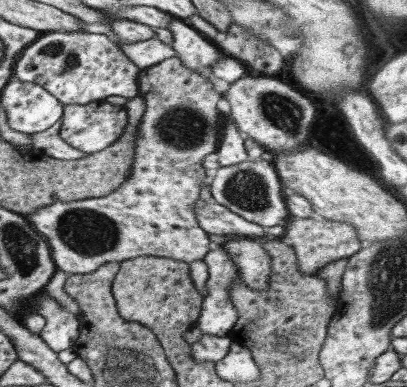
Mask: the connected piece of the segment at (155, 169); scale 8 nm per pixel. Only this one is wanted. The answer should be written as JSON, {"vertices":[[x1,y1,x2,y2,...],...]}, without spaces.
{"vertices":[[176,56,166,59,160,64,142,69,141,73,139,73,138,83,139,95,145,99,147,108,138,128,135,158,129,178,118,187,116,191,104,196,103,198,92,198,70,202,54,202,26,215,26,218,31,222,33,227,36,228,48,242,51,249,51,256,57,269,61,269,67,275,90,274,96,271,100,266,105,265,105,263,110,263,111,261,121,262,140,256,169,257,170,259,189,264,196,260,204,260,206,254,214,248,214,245,210,241,209,234,198,225,194,208,195,202,198,201,200,197,200,184,202,184,202,181,205,181,205,184,208,184,206,179,211,178,211,174,206,174,207,170,202,166,202,161,204,161,204,157,206,157,208,153,216,152,219,146,222,113,216,108,216,103,220,101,222,95,214,90,214,85,207,77,204,77,195,70,183,65,182,61]]}

